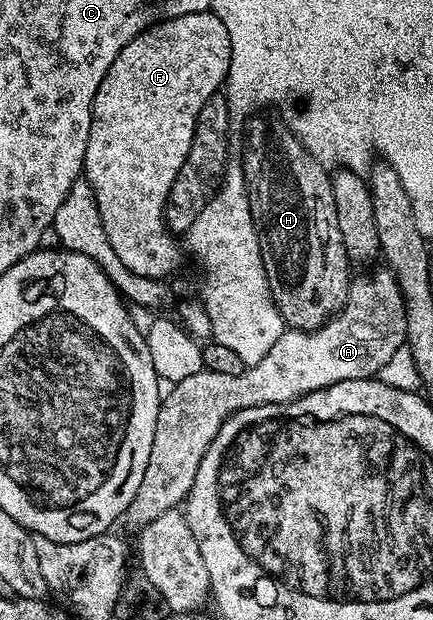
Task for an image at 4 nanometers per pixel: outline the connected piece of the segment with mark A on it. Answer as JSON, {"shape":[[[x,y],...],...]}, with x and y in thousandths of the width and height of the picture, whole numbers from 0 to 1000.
{"shape":[[[898,432],[880,434],[864,435],[838,448],[820,447],[808,456],[799,492],[739,529],[654,531],[647,548],[628,555],[619,574],[610,574],[610,581],[600,581],[589,590],[559,595],[554,606],[517,606],[513,600],[471,594],[453,600],[453,606],[434,606],[427,613],[400,618],[393,631],[372,644],[360,671],[360,703],[351,703],[351,729],[342,729],[342,755],[333,755],[333,774],[323,774],[323,787],[305,813],[291,821],[286,842],[326,852],[360,839],[360,832],[379,832],[379,826],[413,821],[443,787],[443,774],[453,774],[453,755],[462,755],[462,742],[471,729],[480,729],[480,716],[490,716],[499,697],[508,697],[513,681],[547,661],[670,648],[697,635],[730,632],[794,613],[861,610],[875,602],[871,597],[887,595],[917,574],[919,563],[938,558],[938,498],[928,466],[919,463],[910,442]]]}

